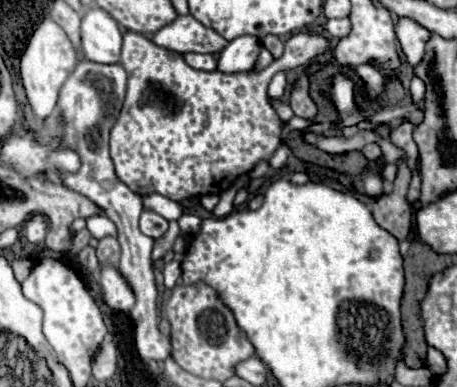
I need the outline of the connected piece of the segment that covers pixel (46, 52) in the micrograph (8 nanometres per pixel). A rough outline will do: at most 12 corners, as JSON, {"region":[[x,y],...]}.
{"region":[[43,20],[21,56],[39,120],[55,112],[77,64],[63,28]]}

